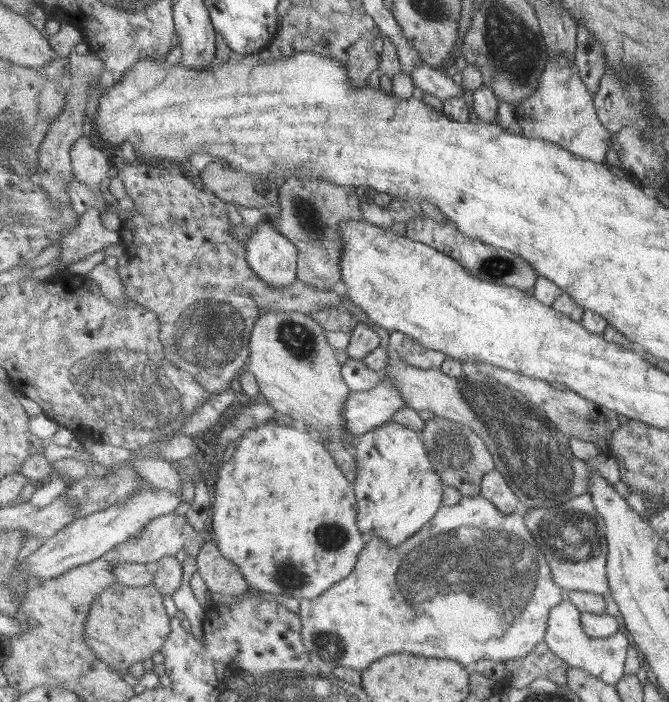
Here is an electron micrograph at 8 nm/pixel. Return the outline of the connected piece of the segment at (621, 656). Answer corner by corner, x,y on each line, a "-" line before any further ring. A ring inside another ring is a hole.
568,594
563,596
559,605
551,608
547,624
549,626
547,626
543,641
552,654
563,662
567,662
569,666
582,668
603,682
617,686
625,675
625,658
627,658
627,650
629,650
629,640
625,634
618,632
600,639
587,636
581,626
581,612
571,602

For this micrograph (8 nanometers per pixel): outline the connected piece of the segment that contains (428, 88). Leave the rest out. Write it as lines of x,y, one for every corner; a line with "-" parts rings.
427,64
413,70
414,85
420,87
425,93
432,94
443,103
451,98
463,98
465,90
463,85
453,82
447,77
443,69
433,68

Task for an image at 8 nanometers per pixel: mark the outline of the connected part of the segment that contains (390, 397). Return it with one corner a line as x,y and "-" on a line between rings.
385,377
382,382
370,392
351,391
342,414
345,418
348,432
359,442
366,433
392,421
392,417
405,408
404,399

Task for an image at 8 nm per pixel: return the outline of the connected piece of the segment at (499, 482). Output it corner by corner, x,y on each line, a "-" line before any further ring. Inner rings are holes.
497,468
483,478
483,496
491,500
492,504
505,516
515,513
520,508
519,498
509,488
506,476
503,476

